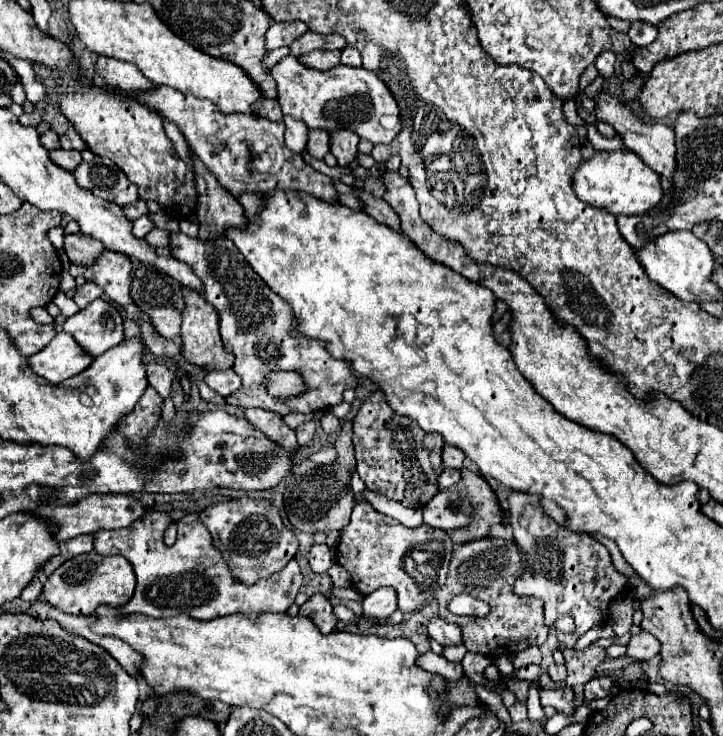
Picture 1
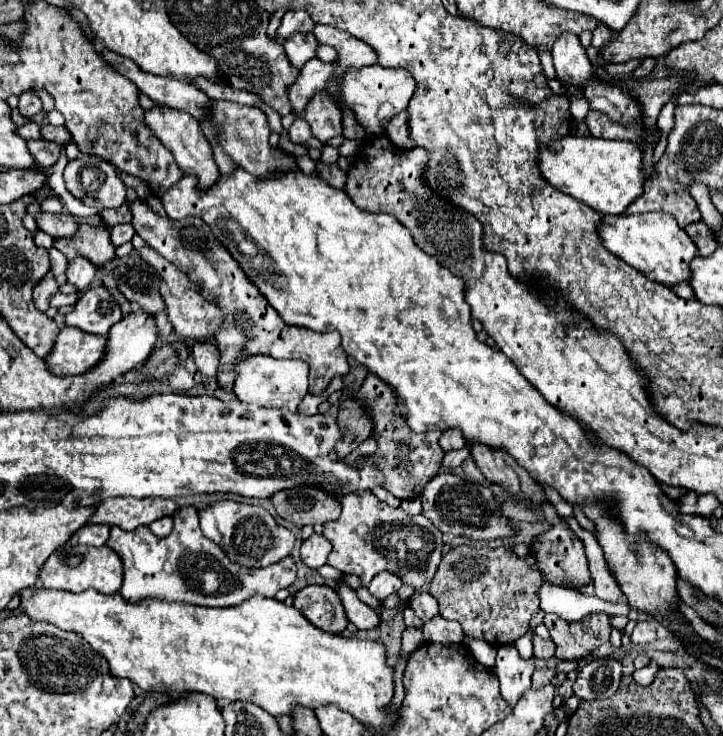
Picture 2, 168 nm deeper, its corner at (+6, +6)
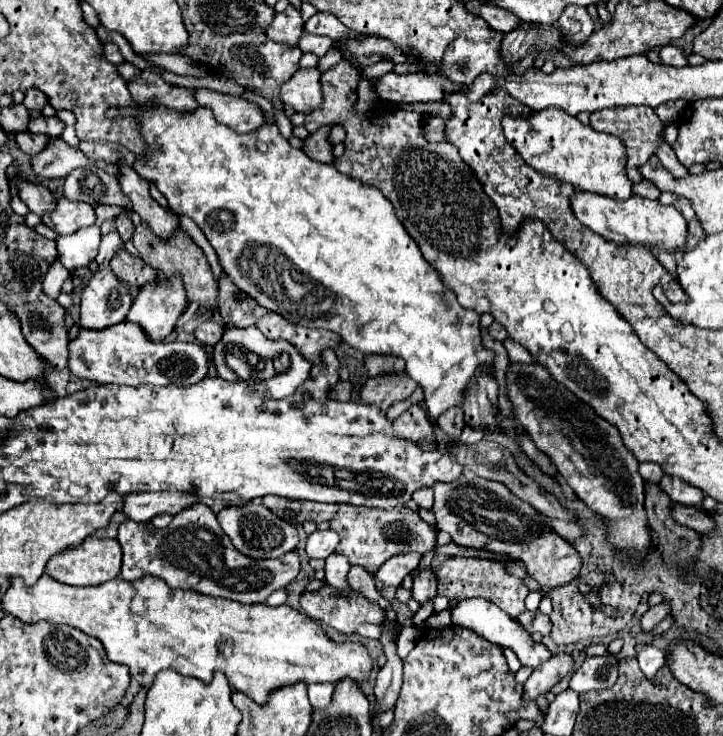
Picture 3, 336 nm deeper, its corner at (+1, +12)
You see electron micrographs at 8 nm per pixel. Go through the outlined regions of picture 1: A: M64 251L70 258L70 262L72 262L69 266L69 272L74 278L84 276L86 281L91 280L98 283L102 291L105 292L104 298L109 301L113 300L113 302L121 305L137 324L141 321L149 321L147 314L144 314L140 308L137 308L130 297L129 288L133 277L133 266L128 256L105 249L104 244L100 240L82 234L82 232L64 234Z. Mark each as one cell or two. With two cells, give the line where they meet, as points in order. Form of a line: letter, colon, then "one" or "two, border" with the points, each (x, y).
A: two, border (104, 248), (95, 261), (89, 265), (72, 263)

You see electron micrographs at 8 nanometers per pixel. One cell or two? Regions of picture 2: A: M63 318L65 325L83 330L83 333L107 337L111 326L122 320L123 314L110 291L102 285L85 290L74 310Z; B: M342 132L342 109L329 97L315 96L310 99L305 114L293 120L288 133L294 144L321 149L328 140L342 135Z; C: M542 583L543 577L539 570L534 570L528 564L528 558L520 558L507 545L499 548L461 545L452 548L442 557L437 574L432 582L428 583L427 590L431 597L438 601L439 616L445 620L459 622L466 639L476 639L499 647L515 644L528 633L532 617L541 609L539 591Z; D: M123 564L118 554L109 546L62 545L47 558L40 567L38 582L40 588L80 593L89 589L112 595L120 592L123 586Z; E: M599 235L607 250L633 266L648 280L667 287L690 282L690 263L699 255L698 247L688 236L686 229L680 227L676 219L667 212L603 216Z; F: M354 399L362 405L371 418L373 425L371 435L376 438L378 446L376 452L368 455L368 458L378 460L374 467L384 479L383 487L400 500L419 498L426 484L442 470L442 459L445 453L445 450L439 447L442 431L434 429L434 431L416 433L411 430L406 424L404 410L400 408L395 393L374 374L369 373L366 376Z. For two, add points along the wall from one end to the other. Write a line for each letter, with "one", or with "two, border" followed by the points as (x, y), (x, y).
A: one
B: two, border (301, 118), (309, 125), (311, 133), (323, 144)
C: one
D: one
E: one
F: one

